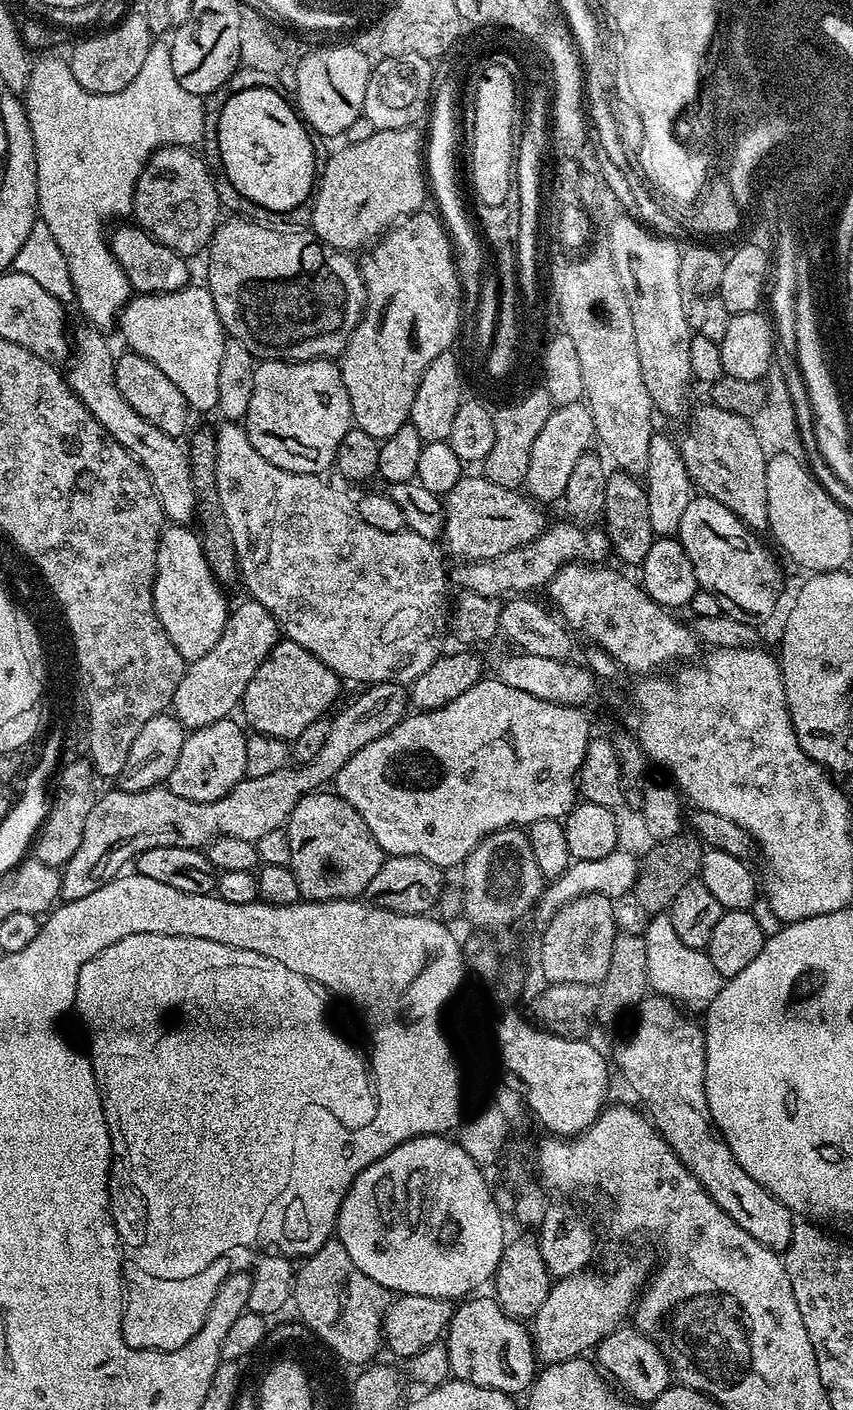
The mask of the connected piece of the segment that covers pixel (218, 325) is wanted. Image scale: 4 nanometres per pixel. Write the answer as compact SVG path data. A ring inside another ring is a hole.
M189 286L166 294L133 295L120 312L119 328L131 351L154 362L182 390L189 409L212 412L217 407L218 370L226 333L207 287Z

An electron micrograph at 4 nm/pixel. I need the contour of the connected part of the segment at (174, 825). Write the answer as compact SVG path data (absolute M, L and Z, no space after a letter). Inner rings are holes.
M403 683L373 684L361 692L364 693L353 704L346 705L336 717L328 720L326 742L322 742L322 750L318 750L314 758L299 766L274 770L274 774L266 774L266 778L239 780L230 794L214 802L194 802L174 794L166 786L141 792L113 790L105 796L103 793L86 817L82 842L78 850L74 850L74 858L70 858L60 872L60 900L67 902L94 894L94 890L121 875L123 864L131 865L136 857L158 846L203 849L220 836L255 842L269 830L285 827L300 797L331 785L338 770L342 770L362 746L374 742L374 738L382 738L382 734L394 730L394 726L409 715L410 692Z

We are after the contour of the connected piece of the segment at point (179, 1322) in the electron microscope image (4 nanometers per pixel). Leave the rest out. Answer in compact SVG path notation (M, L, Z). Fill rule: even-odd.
M130 1258L124 1261L124 1275L126 1299L122 1314L122 1338L126 1346L155 1352L169 1352L186 1346L186 1342L190 1342L190 1316L184 1318L184 1306L180 1306L180 1302L174 1302L174 1284L148 1276Z

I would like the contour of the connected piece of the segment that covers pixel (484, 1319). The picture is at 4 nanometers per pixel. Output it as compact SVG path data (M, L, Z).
M491 1295L468 1300L453 1311L446 1333L446 1347L451 1375L474 1386L524 1394L536 1379L538 1361L532 1346L531 1331L515 1316L506 1315Z

